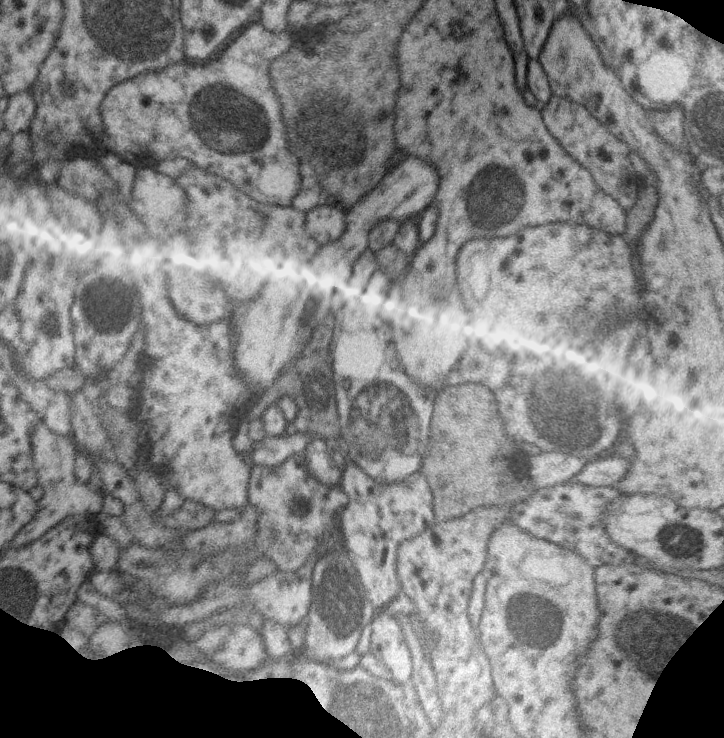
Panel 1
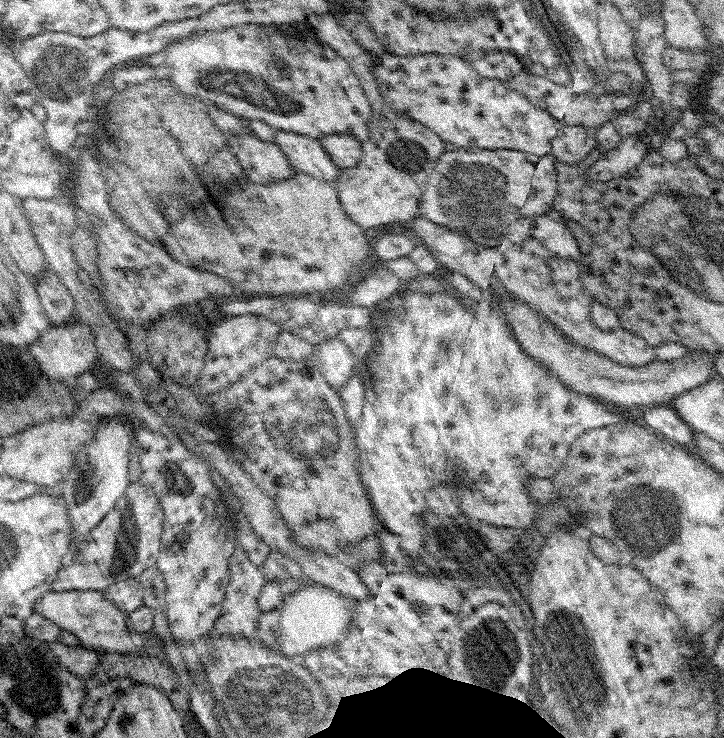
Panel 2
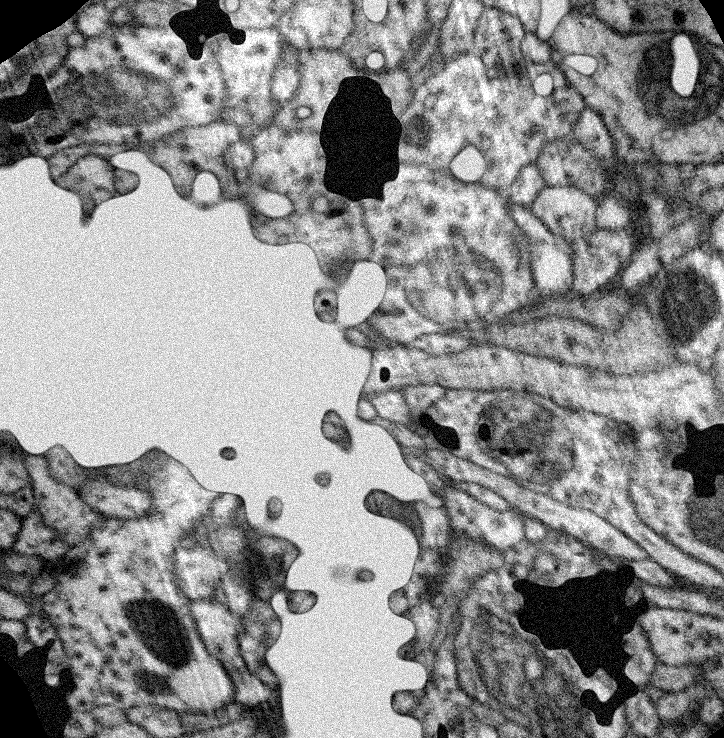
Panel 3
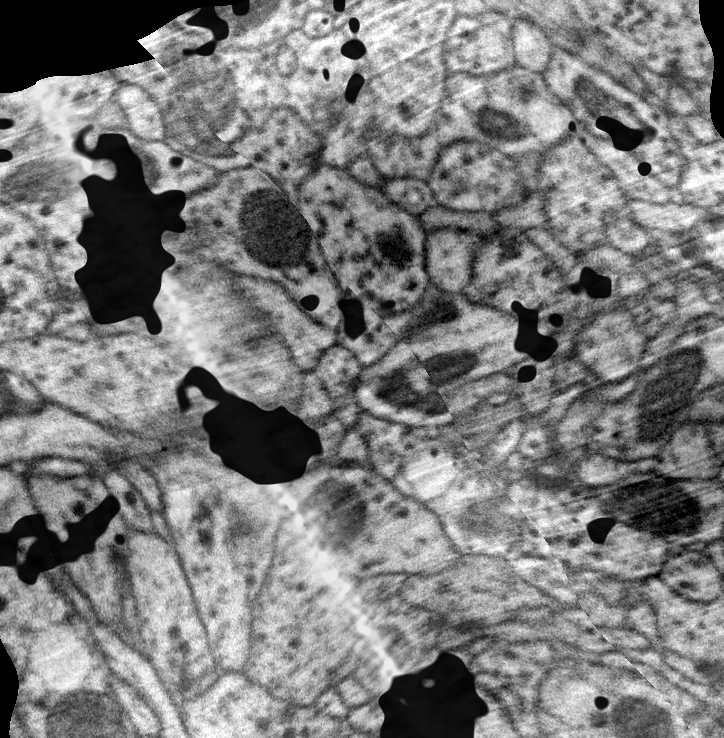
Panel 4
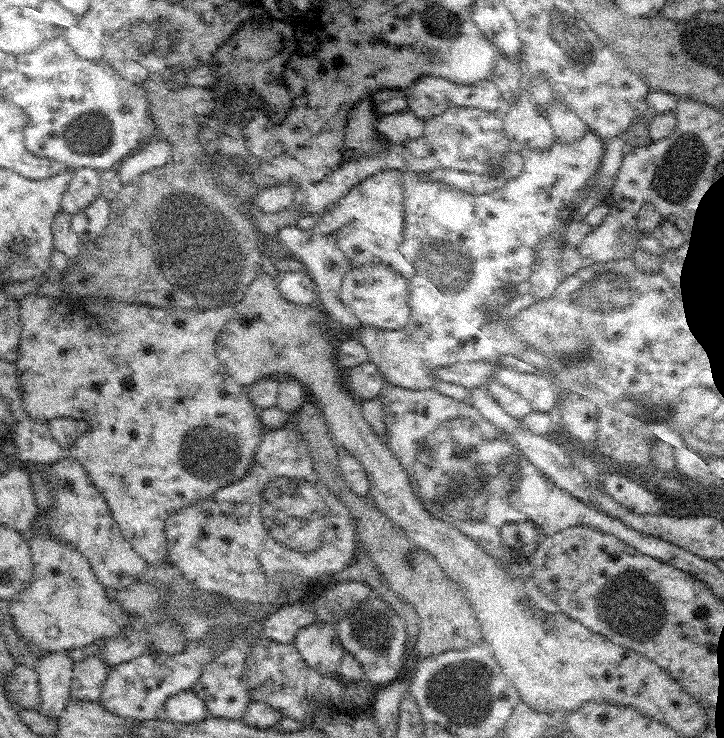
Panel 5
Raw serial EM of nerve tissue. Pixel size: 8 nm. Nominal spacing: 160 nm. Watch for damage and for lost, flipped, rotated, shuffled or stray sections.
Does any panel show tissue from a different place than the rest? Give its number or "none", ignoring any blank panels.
none

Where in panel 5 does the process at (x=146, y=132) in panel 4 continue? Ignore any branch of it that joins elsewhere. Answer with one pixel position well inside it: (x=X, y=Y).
(x=84, y=39)

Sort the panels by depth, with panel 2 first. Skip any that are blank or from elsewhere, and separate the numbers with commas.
2, 3, 5, 1, 4

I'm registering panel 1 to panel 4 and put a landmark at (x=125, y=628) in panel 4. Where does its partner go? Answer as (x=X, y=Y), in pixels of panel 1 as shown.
(x=621, y=123)

